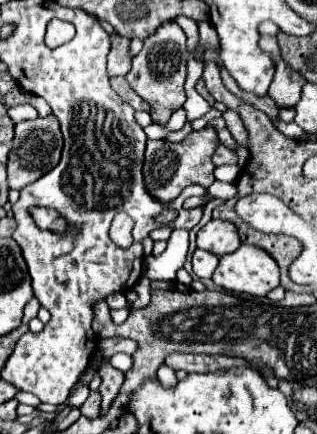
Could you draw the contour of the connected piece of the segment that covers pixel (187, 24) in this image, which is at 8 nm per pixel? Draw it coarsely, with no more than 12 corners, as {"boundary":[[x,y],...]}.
{"boundary":[[185,16],[174,20],[187,36],[189,56],[198,47],[198,25]]}

